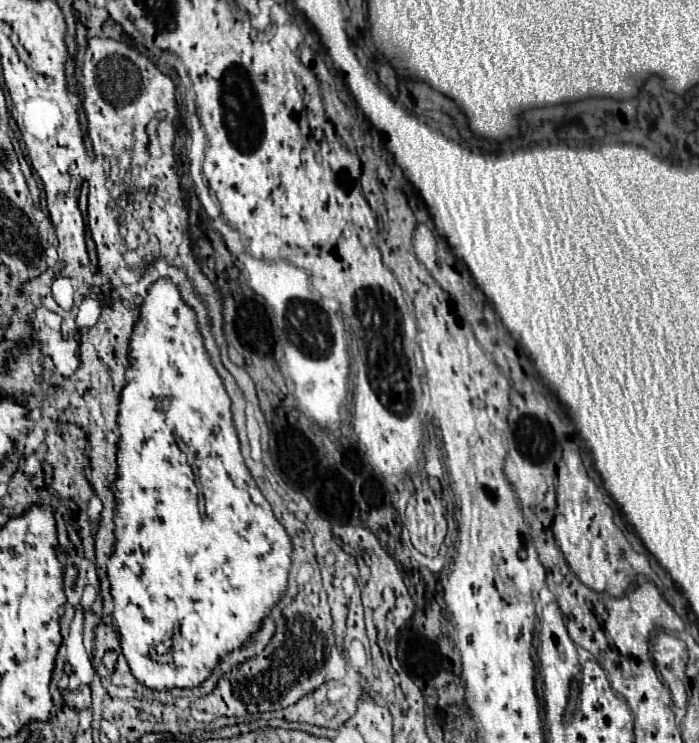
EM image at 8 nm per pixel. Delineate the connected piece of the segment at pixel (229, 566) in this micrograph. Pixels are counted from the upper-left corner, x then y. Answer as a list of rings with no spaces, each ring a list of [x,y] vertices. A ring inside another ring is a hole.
[[[159,280],[149,290],[147,302],[143,302],[141,318],[135,324],[133,338],[131,338],[131,370],[127,386],[121,392],[121,412],[119,412],[119,428],[121,428],[121,444],[119,444],[119,480],[115,482],[115,502],[117,502],[117,516],[115,516],[115,536],[117,536],[117,548],[115,556],[111,556],[109,580],[111,580],[111,596],[115,602],[115,624],[121,638],[123,654],[131,666],[133,676],[143,682],[147,688],[155,690],[167,690],[167,688],[193,688],[199,686],[215,666],[215,662],[225,656],[225,652],[239,648],[257,628],[263,616],[269,614],[271,606],[283,596],[287,586],[287,572],[291,566],[291,542],[285,532],[285,528],[275,520],[271,506],[259,492],[255,480],[251,478],[241,450],[239,440],[231,422],[231,402],[223,388],[221,378],[213,370],[209,356],[203,348],[203,338],[197,332],[195,314],[193,310],[179,298],[175,286],[169,280]],[[195,457],[195,466],[199,466],[199,480],[201,480],[201,492],[195,484],[195,474],[191,470],[190,458]],[[179,624],[179,652],[171,654],[171,636],[173,628]]]

